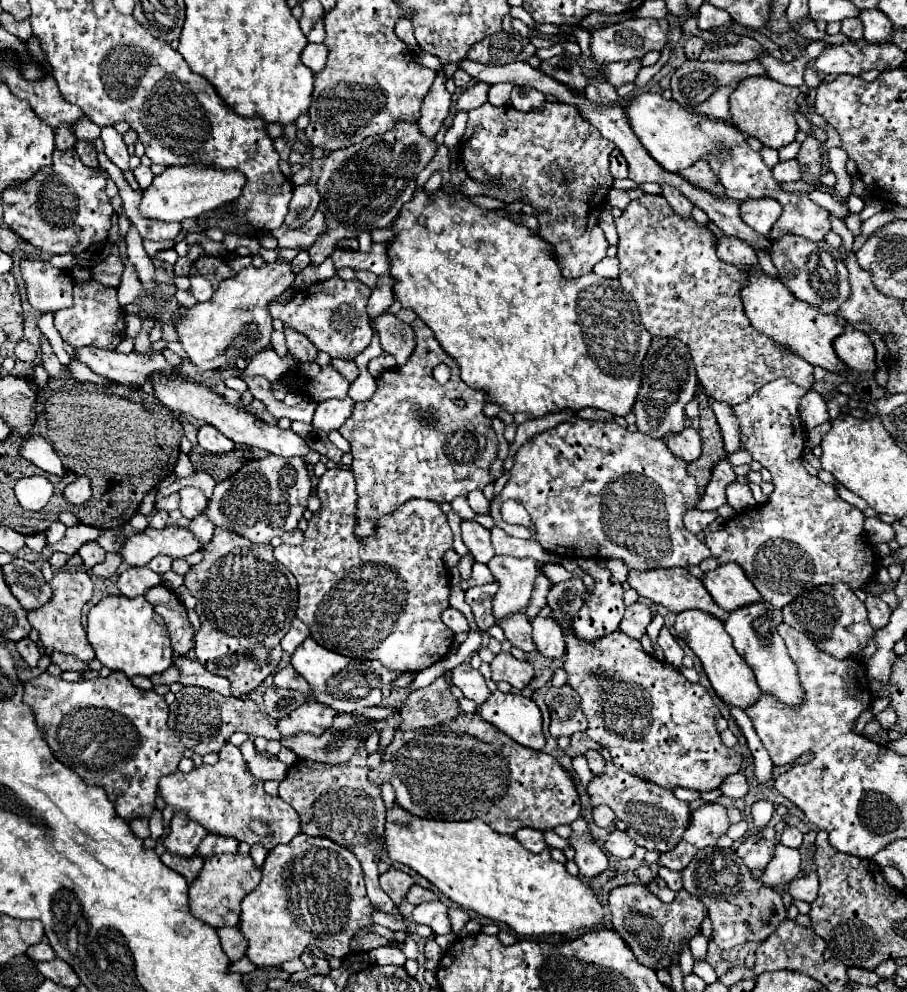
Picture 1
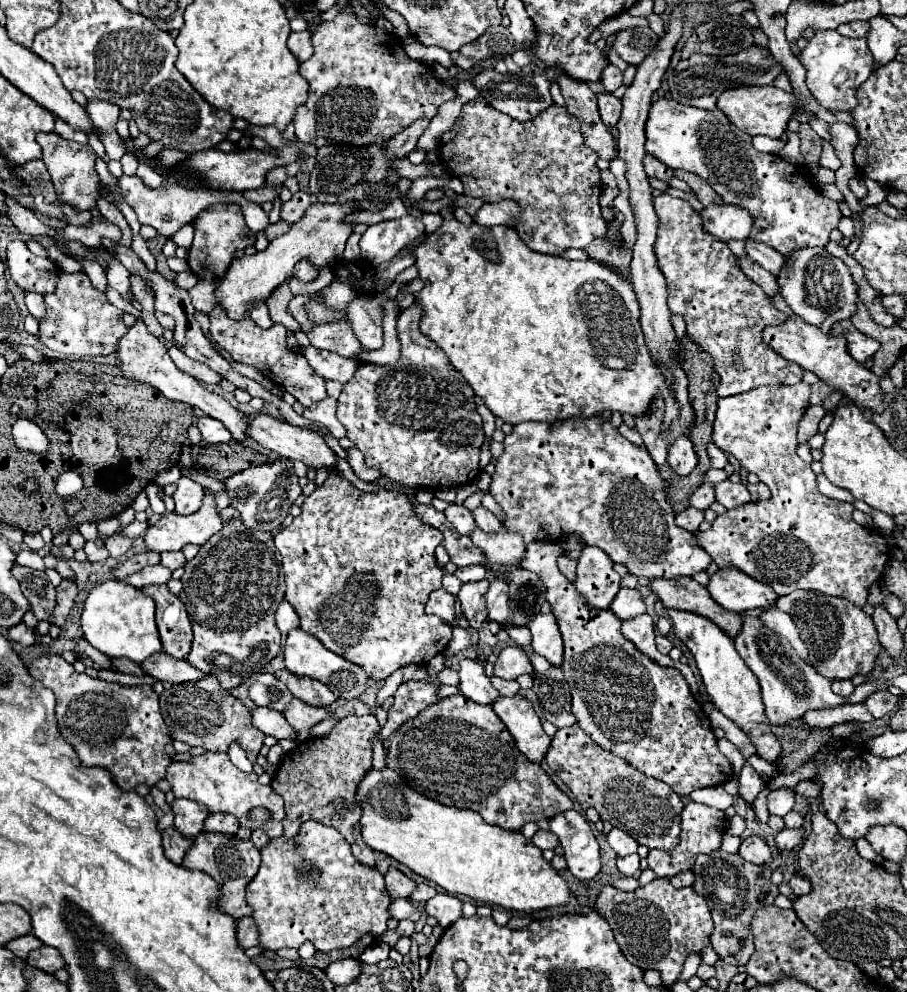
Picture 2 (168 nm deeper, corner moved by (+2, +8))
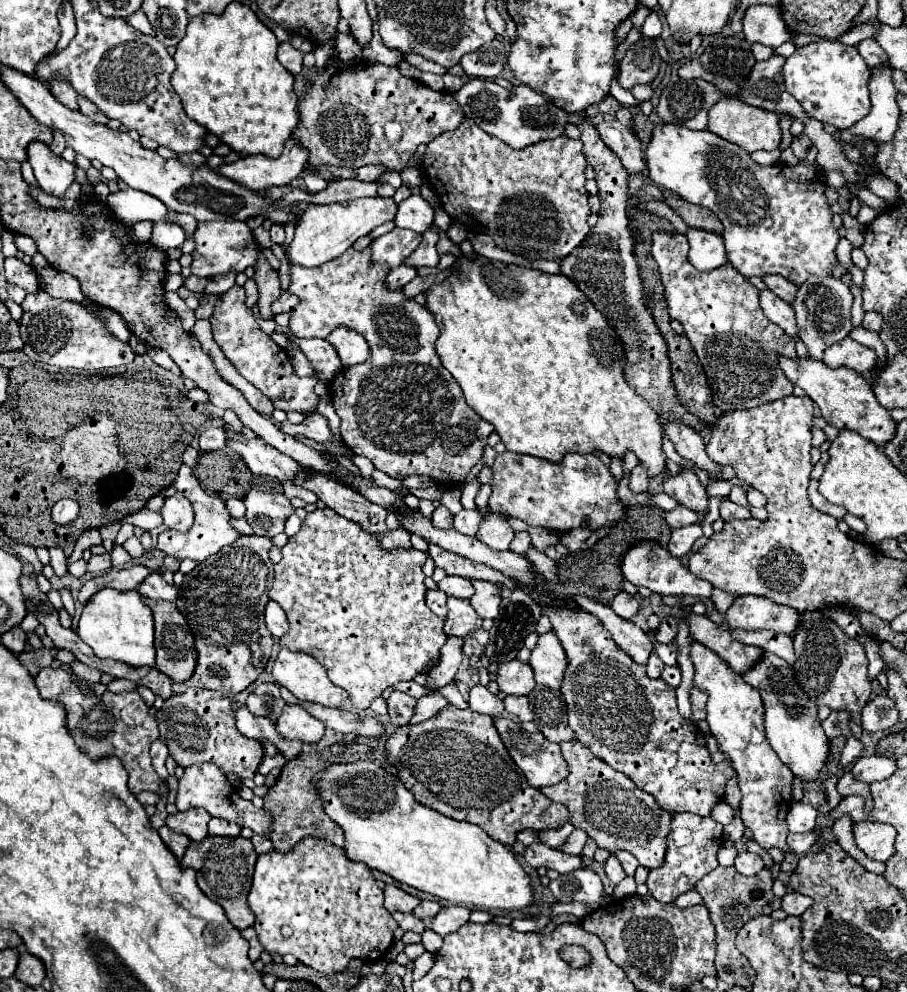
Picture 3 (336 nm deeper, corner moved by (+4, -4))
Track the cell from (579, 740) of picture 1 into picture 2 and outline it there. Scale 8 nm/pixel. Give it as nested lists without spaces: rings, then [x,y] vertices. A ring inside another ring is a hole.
[[[578,725],[558,729],[546,753],[546,763],[572,789],[582,811],[596,807],[602,821],[610,821],[612,827],[628,831],[648,849],[670,851],[678,845],[680,813],[684,809],[682,797],[668,789],[664,781],[646,777],[620,757],[604,751]]]

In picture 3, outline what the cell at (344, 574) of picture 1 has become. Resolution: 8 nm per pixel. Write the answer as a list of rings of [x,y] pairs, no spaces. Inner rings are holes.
[[[324,507],[324,509],[316,509],[312,513],[308,513],[308,517],[304,519],[300,531],[282,547],[282,559],[280,563],[274,565],[274,585],[270,589],[270,599],[274,599],[276,603],[280,603],[280,607],[286,611],[286,617],[288,617],[288,623],[290,623],[290,629],[288,633],[278,639],[278,645],[282,649],[290,649],[290,651],[304,651],[308,655],[312,655],[314,659],[318,659],[318,663],[328,671],[328,679],[342,687],[352,705],[358,709],[358,711],[364,711],[370,707],[372,699],[378,697],[384,689],[400,683],[400,681],[412,681],[414,675],[418,673],[424,673],[424,669],[434,663],[440,655],[440,649],[442,645],[446,643],[446,633],[442,629],[444,621],[440,617],[436,617],[424,603],[424,593],[426,593],[426,587],[424,587],[424,573],[422,573],[422,565],[426,561],[426,553],[418,551],[418,549],[396,549],[396,553],[388,553],[388,551],[382,551],[376,537],[366,533],[360,525],[356,525],[354,521],[348,521],[346,517],[334,513],[332,509]]]

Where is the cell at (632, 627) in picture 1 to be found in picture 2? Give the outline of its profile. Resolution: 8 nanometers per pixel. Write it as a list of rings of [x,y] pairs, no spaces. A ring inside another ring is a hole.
[[[622,587],[618,597],[614,599],[614,603],[610,605],[610,609],[614,611],[614,615],[622,621],[626,619],[634,619],[638,615],[644,615],[646,613],[646,603],[640,595],[638,589],[626,589]]]

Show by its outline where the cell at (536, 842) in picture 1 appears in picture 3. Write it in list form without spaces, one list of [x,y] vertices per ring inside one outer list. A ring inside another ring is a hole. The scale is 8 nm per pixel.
[[[532,843],[530,847],[526,847],[524,861],[534,869],[546,867],[546,869],[558,871],[560,875],[566,875],[566,873],[572,873],[576,869],[582,869],[582,857],[566,855],[562,851],[546,847],[544,843]]]

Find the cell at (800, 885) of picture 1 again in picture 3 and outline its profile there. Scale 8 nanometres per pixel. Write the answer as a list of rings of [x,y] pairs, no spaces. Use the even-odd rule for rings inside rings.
[[[790,891],[782,897],[782,911],[786,915],[802,915],[808,907],[812,907],[812,899],[802,895],[802,893],[796,893],[796,891]]]

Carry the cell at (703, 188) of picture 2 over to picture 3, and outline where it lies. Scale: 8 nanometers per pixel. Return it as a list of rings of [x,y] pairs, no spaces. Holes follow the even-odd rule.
[[[670,195],[666,199],[666,203],[684,219],[684,223],[688,227],[694,227],[694,229],[704,229],[704,231],[712,231],[712,233],[722,233],[722,223],[720,219],[710,213],[708,209],[700,207],[700,205],[692,205],[688,201],[682,201],[680,197],[676,195]]]

